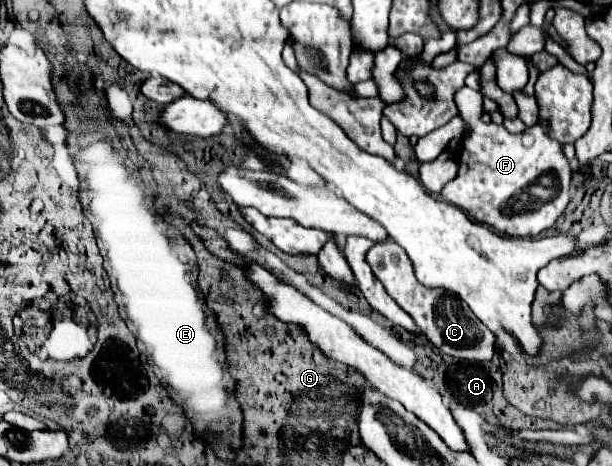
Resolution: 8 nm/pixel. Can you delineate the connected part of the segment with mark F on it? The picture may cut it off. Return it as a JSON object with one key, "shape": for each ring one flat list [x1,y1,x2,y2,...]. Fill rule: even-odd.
{"shape":[[462,87,454,93,454,103,460,111,460,115,466,119,470,133,462,141,462,149,456,153,460,173,456,179,452,179,440,193,442,199,448,203,460,207,472,221,488,225,496,229,500,235,508,237,536,237,542,231,550,229,556,219,562,215,566,205,572,197,572,169,568,159,564,157,562,145,548,135,548,121,538,121,532,127,526,127,526,131,512,135,502,125,496,123,482,123,482,93,474,91,470,87]]}

